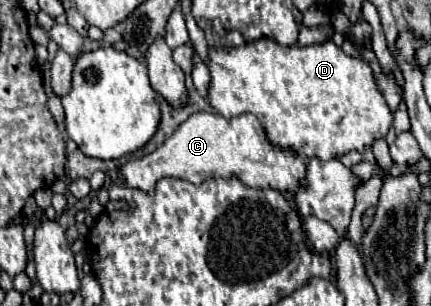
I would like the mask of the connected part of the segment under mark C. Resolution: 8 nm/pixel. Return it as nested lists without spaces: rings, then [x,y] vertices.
[[[196,112],[192,114],[184,124],[180,124],[172,136],[164,140],[162,146],[158,146],[154,152],[142,156],[142,158],[130,158],[122,168],[120,176],[126,186],[140,188],[146,192],[152,192],[156,180],[164,176],[172,178],[182,178],[192,184],[200,184],[208,178],[230,178],[230,176],[240,176],[240,180],[252,188],[276,188],[282,192],[294,192],[298,184],[304,182],[304,158],[300,158],[296,152],[280,152],[276,150],[264,136],[256,116],[252,114],[242,114],[236,118],[224,118],[220,114],[210,114],[210,112]]]

